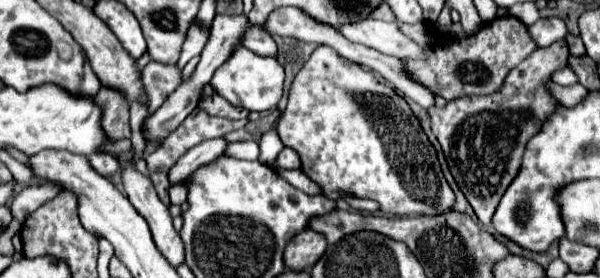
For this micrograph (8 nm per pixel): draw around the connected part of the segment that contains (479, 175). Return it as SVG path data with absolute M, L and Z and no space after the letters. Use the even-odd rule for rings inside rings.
M555 41L549 47L537 47L525 61L521 61L521 65L513 69L513 73L509 73L509 77L505 77L505 85L499 89L503 99L507 99L505 103L499 103L495 95L457 97L447 101L445 107L433 105L427 109L431 117L431 131L441 143L449 169L485 227L491 225L491 217L505 189L519 171L525 143L553 113L553 105L557 101L549 95L545 85L555 69L567 65L567 57L569 49L565 41ZM509 91L513 93L511 101Z

